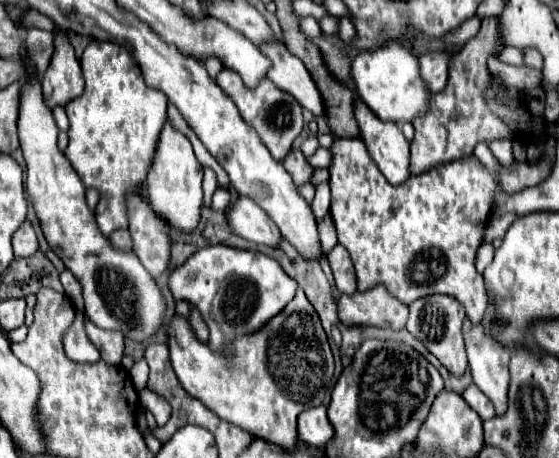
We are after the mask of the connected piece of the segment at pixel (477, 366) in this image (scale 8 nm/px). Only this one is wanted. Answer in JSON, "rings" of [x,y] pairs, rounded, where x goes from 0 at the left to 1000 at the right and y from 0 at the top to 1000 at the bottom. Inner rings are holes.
{"rings":[[[837,694],[830,703],[830,734],[834,734],[834,764],[837,764],[837,790],[844,803],[848,838],[880,873],[880,882],[887,891],[887,908],[905,904],[905,895],[909,895],[909,834],[912,834],[912,817],[909,817],[912,769],[905,760],[898,760],[894,751],[877,747],[877,738],[866,729],[866,721],[859,721],[859,712],[844,707]]]}

